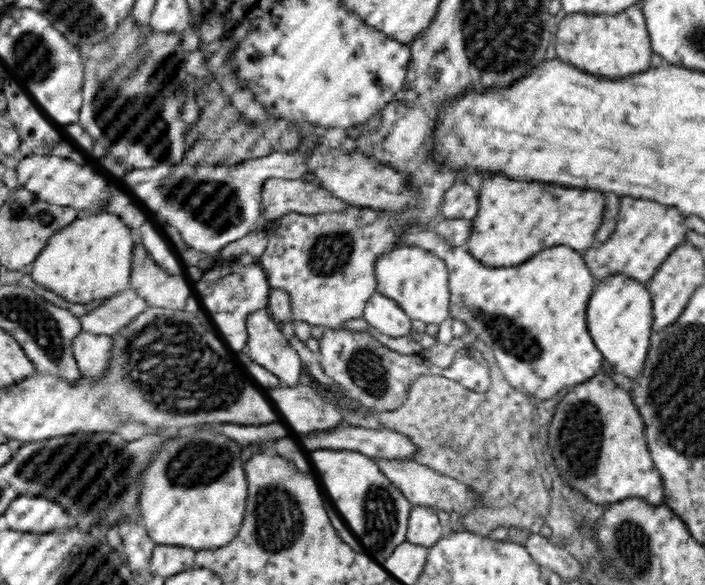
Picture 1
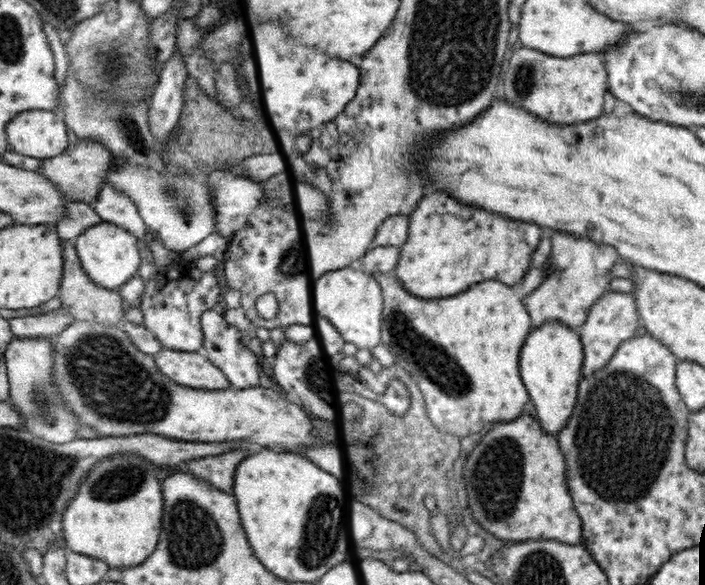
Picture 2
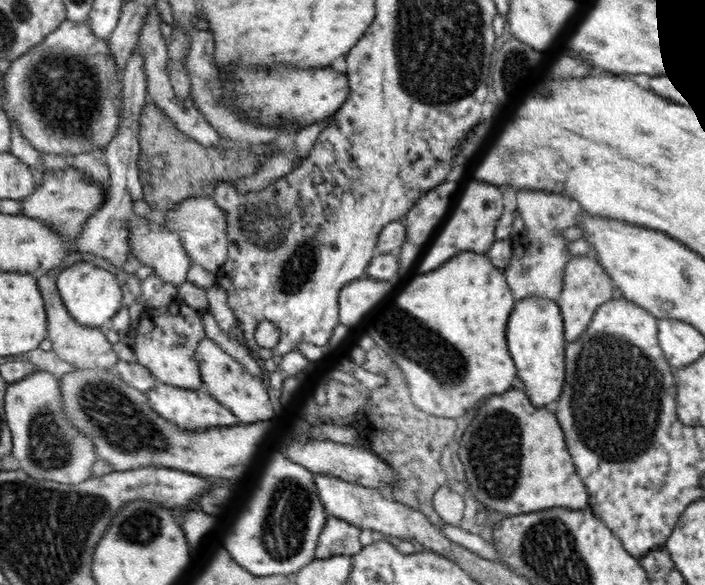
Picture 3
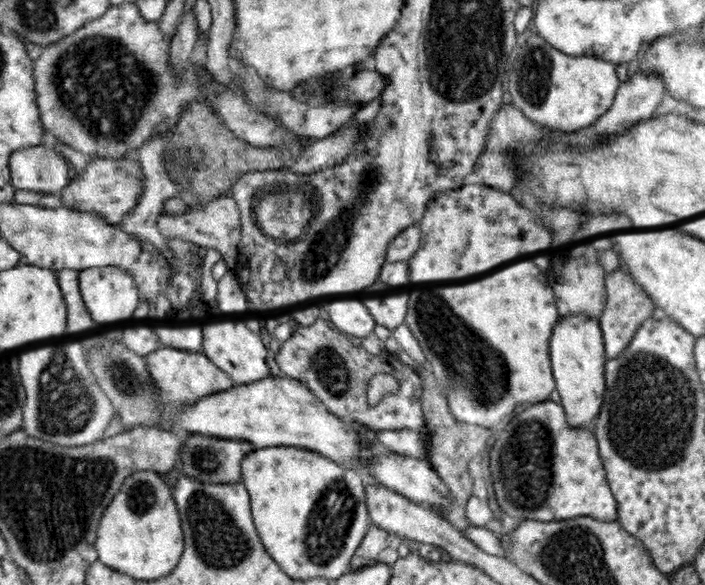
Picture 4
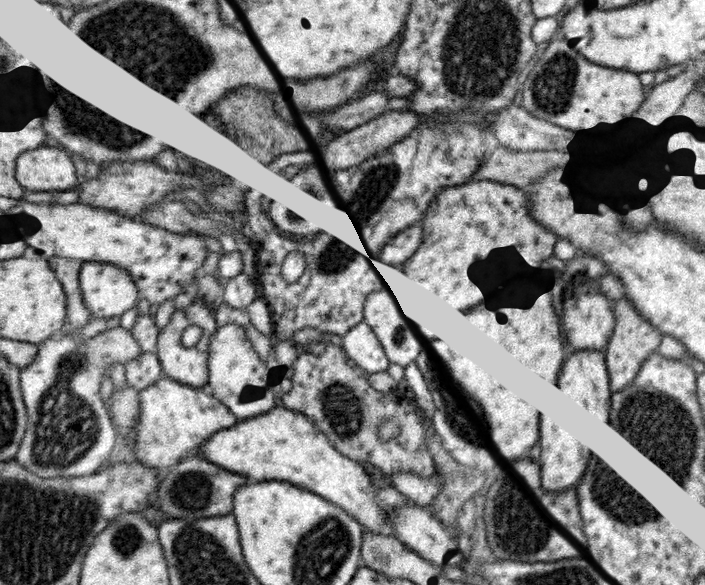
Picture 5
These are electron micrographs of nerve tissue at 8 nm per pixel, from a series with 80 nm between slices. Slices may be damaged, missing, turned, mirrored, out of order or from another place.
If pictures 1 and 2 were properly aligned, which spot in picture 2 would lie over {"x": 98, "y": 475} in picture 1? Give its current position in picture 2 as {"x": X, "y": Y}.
{"x": 20, "y": 478}

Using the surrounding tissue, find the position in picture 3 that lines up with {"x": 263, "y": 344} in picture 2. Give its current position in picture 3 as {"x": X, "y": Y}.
{"x": 268, "y": 373}

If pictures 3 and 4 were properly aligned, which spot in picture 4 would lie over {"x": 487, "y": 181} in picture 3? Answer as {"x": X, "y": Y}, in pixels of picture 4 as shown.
{"x": 546, "y": 213}

